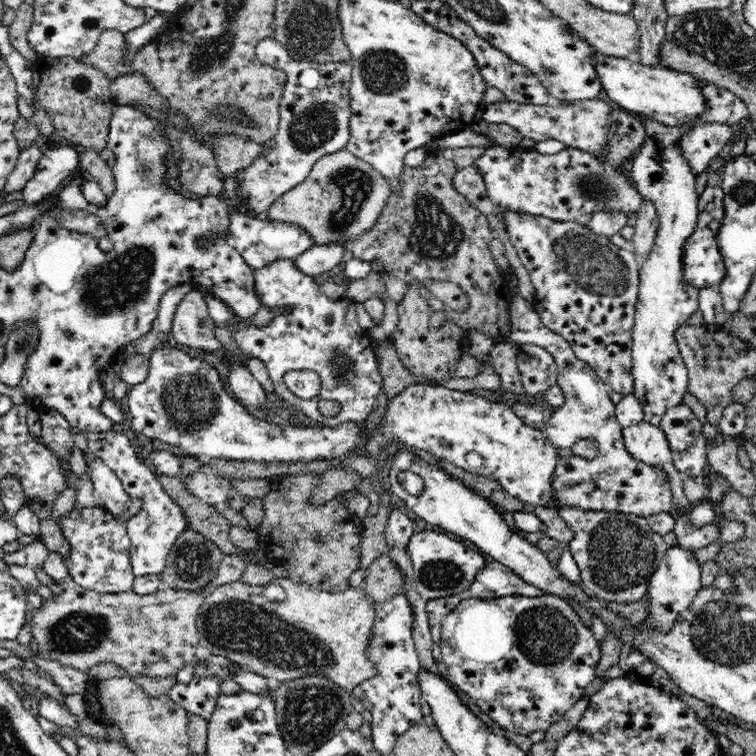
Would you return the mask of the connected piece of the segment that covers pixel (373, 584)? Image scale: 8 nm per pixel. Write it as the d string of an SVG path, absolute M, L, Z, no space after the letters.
M386 553L378 556L365 569L363 581L366 583L363 589L374 601L374 605L400 593L404 586L403 574L399 566Z

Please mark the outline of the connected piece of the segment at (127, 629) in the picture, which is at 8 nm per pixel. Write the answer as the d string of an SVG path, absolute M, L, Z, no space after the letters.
M223 555L219 561L217 574L208 586L198 591L179 591L162 587L156 592L147 595L136 594L133 590L121 593L100 594L93 590L86 590L76 584L71 576L60 580L64 589L62 594L52 595L52 598L43 599L39 609L33 609L32 636L37 644L38 655L48 660L57 660L64 666L87 672L92 666L102 662L114 662L126 670L128 676L176 676L186 664L194 664L195 654L201 651L199 644L199 630L197 629L197 616L202 602L213 589L231 581L240 582L242 572L248 564L242 557Z

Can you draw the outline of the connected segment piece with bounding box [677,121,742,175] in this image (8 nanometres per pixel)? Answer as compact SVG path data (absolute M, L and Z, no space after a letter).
M703 121L683 130L677 138L677 150L690 163L692 174L697 175L715 162L718 152L728 141L732 141L741 128L740 121L735 124Z

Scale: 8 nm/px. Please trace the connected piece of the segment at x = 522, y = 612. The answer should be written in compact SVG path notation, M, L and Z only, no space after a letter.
M544 594L536 597L503 596L502 598L492 598L492 600L481 598L464 599L450 609L441 625L439 645L441 647L442 662L446 664L449 680L452 685L455 685L461 692L472 698L476 705L504 730L527 737L533 732L542 731L546 733L550 726L561 720L562 716L581 700L586 687L597 677L596 667L601 662L601 647L598 647L595 636L592 635L592 630L588 629L580 621L580 617L564 597Z

